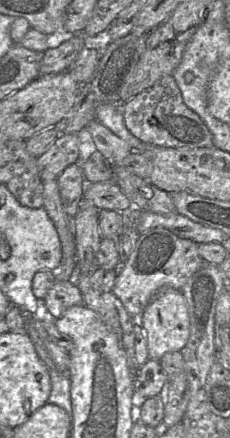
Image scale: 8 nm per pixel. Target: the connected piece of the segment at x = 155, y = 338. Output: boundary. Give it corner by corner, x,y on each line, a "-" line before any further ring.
173,288
158,292
144,309
141,325
147,338
149,359
160,361
168,352
182,351
190,336
188,307
183,292

